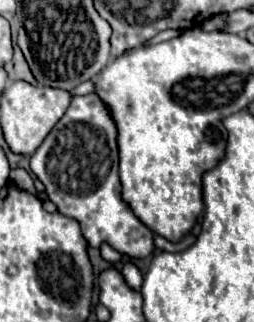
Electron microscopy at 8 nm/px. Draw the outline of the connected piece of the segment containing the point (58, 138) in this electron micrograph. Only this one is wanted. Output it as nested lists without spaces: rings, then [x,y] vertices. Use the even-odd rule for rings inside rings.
[[[85,94],[73,96],[65,116],[53,126],[43,144],[31,154],[31,172],[45,184],[49,200],[57,206],[57,210],[65,216],[79,220],[83,236],[89,246],[101,246],[103,242],[111,244],[117,252],[129,258],[143,258],[153,252],[153,232],[133,214],[127,202],[121,198],[121,182],[119,182],[119,154],[117,154],[117,136],[115,124],[111,124],[111,116],[107,116],[107,108],[99,104],[99,96]]]

